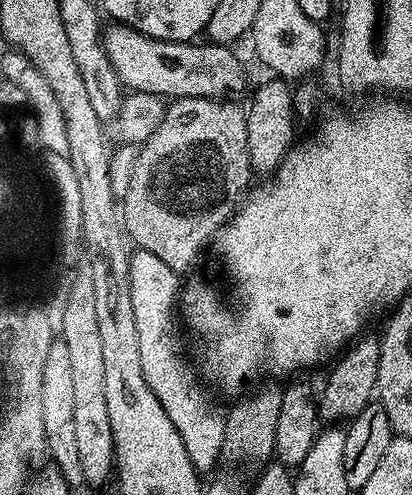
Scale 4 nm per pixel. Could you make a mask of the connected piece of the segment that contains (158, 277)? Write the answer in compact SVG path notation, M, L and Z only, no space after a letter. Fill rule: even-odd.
M137 248L129 256L129 261L130 299L134 306L134 323L138 327L138 355L142 359L142 375L146 379L150 391L154 391L154 395L162 403L170 423L174 423L182 443L186 443L186 451L190 455L194 467L197 471L212 469L216 465L216 460L221 460L224 451L224 424L226 417L222 409L220 413L219 407L204 394L203 387L196 382L195 371L188 366L187 359L180 354L181 326L179 324L176 326L172 322L172 316L175 313L177 316L178 313L178 298L182 293L181 278L173 269L166 267L166 263L162 263L162 259L158 259L158 255L154 255L142 248Z

